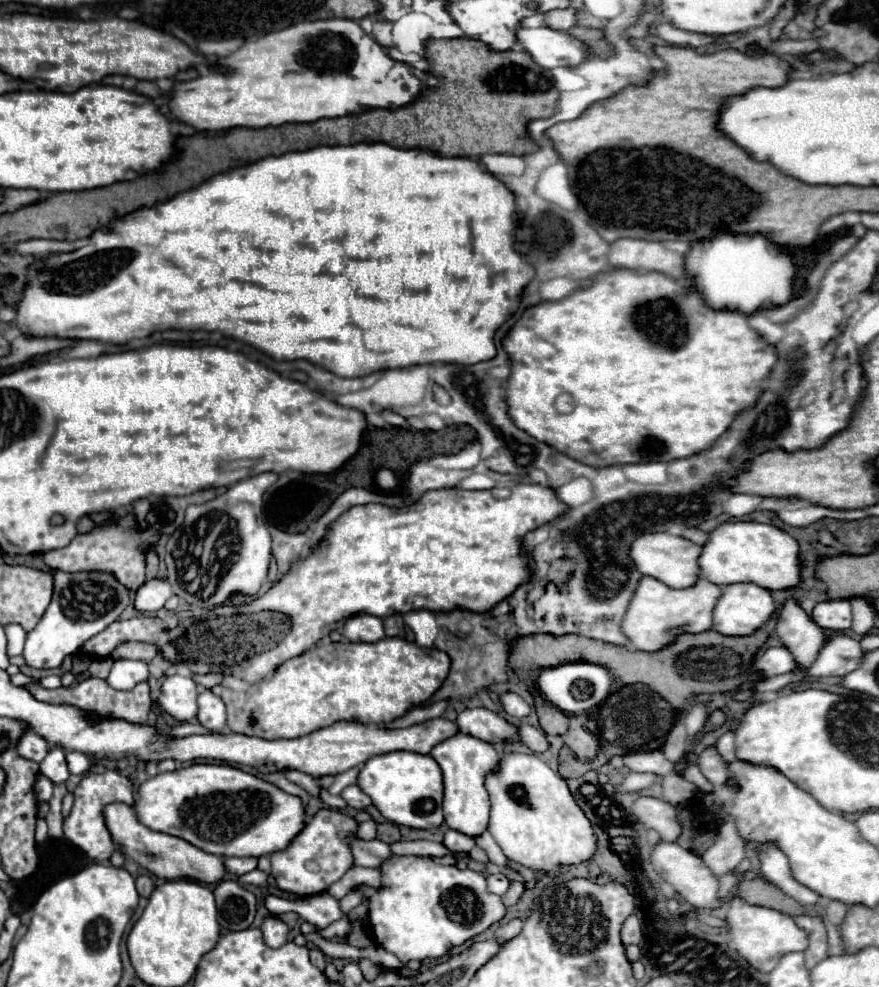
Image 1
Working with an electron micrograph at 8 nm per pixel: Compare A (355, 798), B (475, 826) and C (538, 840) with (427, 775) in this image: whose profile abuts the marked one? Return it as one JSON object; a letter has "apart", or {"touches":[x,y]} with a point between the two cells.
{"A":{"touches":[364,793]},"B":{"touches":[443,784]},"C":"apart"}

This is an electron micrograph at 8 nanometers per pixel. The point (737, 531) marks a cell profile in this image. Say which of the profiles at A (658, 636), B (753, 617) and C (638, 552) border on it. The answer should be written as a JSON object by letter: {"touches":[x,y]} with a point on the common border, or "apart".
{"A":{"touches":[711,581]},"B":{"touches":[748,582]},"C":{"touches":[698,562]}}

